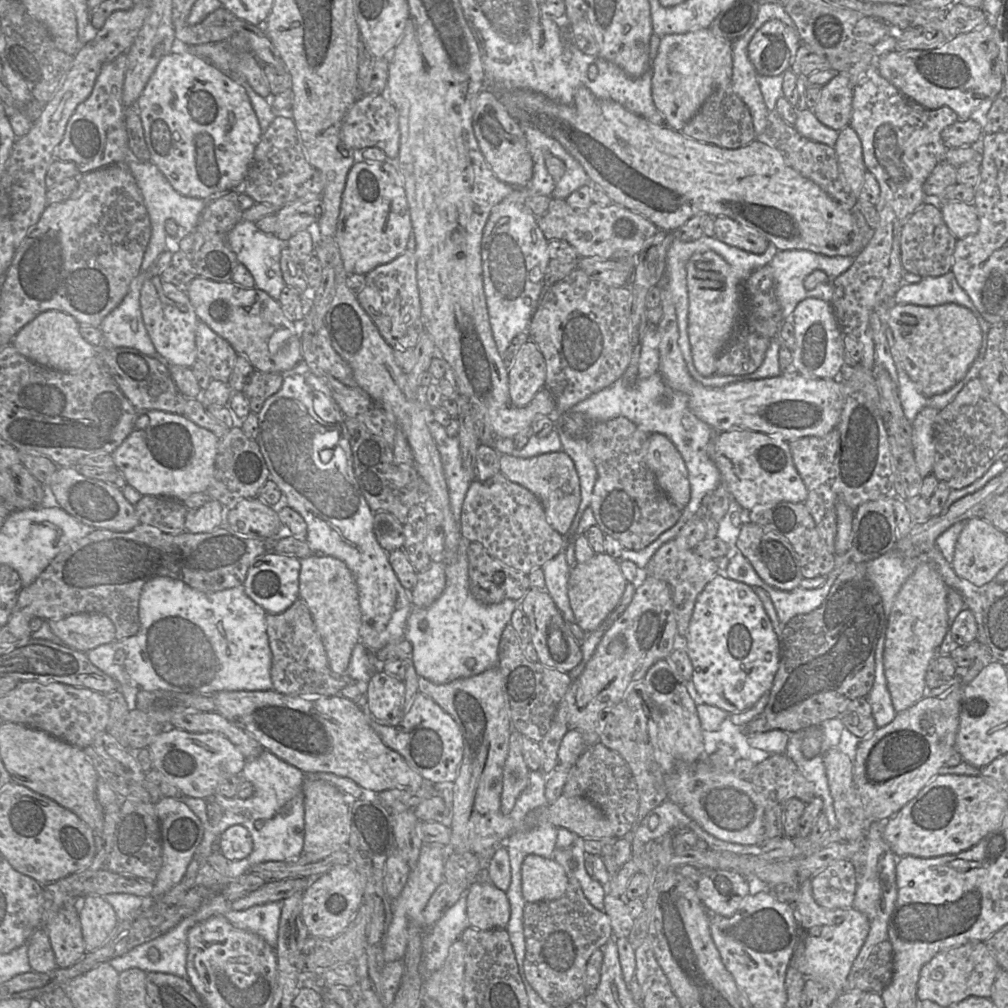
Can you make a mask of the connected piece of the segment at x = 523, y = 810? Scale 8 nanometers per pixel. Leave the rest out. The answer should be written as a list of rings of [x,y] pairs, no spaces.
[[[541,771],[529,772],[528,784],[510,813],[514,820],[523,820],[529,812],[549,805],[545,796],[546,778],[547,776]]]

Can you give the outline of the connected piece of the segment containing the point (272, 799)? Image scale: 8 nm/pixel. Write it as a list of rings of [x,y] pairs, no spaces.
[[[263,750],[261,754],[246,760],[241,772],[241,778],[250,781],[254,786],[254,794],[247,799],[226,798],[220,794],[214,794],[207,799],[182,796],[180,799],[193,813],[200,819],[204,830],[210,829],[210,821],[207,814],[208,803],[216,803],[221,807],[223,816],[216,826],[218,836],[230,826],[242,825],[251,834],[253,840],[253,850],[251,854],[242,860],[229,861],[224,876],[235,879],[250,872],[254,865],[267,861],[288,861],[298,858],[303,853],[305,836],[304,818],[304,794],[303,785],[305,779],[327,781],[340,789],[351,800],[361,798],[363,789],[353,780],[337,776],[331,773],[306,773],[298,768],[284,762],[268,750]]]

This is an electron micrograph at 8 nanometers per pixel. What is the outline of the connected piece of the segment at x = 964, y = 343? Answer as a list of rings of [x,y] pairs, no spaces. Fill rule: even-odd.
[[[954,303],[937,306],[894,304],[889,310],[888,326],[906,373],[926,397],[942,394],[962,380],[982,345],[982,331],[977,317],[968,308]]]

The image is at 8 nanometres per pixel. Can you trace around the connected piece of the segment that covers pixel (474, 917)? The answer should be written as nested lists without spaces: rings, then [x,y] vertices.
[[[476,881],[467,889],[469,925],[479,930],[506,929],[510,919],[507,894],[491,882]]]

